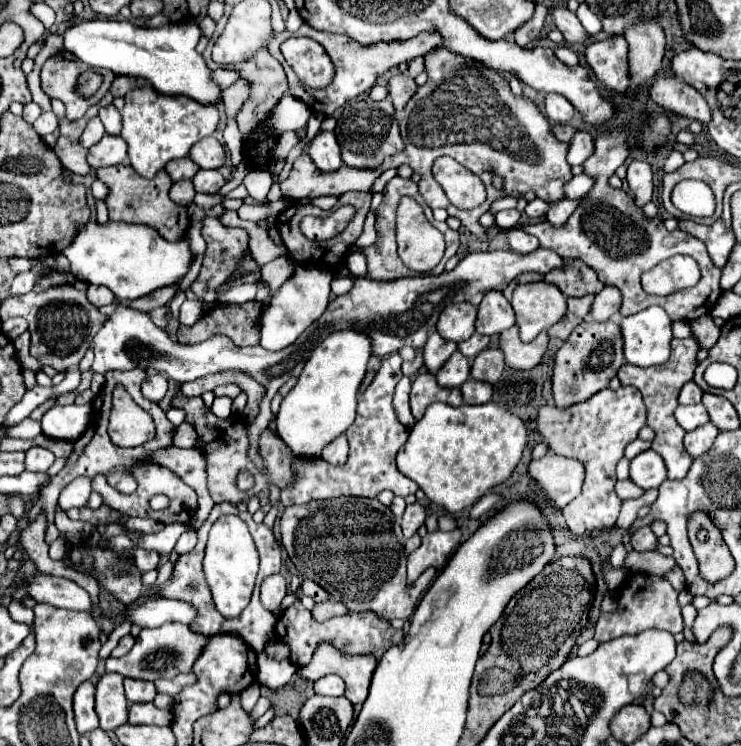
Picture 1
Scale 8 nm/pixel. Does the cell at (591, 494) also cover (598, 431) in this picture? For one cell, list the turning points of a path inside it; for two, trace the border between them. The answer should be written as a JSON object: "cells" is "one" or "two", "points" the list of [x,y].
{"cells":"one","points":[[596,463]]}

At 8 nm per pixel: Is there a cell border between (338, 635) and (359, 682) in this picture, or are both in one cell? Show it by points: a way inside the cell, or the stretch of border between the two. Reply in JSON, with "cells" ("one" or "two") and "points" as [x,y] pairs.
{"cells":"two","points":[[297,669],[307,666],[312,661],[314,652],[325,643],[330,644],[331,647],[338,649],[339,653],[346,656],[371,655],[377,663]]}

